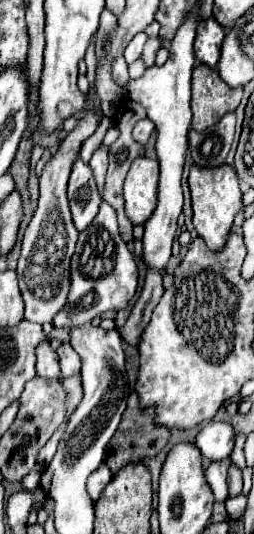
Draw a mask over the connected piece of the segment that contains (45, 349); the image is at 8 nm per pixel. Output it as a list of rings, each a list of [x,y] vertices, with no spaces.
[[[43,339],[37,345],[35,355],[37,355],[37,375],[41,375],[41,377],[59,377],[61,375],[59,359],[57,359],[57,353],[51,347],[49,339]]]

